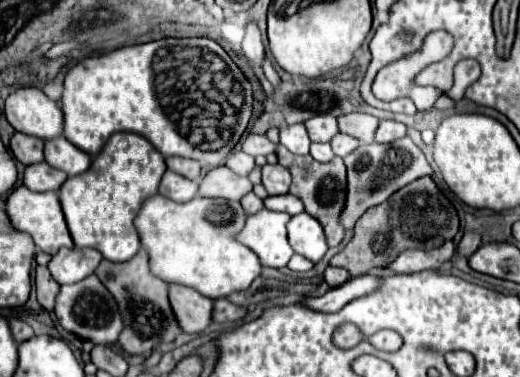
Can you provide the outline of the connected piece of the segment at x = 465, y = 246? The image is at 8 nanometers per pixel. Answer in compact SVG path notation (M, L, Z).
M464 233L462 241L458 243L458 253L462 257L470 257L480 247L480 235L478 233Z

